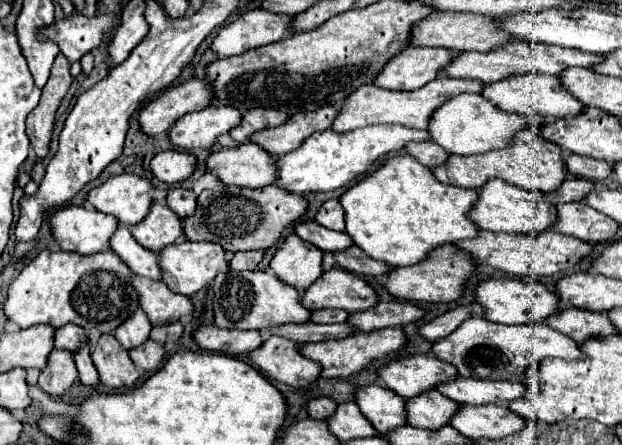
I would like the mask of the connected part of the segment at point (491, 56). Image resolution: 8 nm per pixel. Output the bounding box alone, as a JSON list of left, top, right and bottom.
[442,40,602,84]

